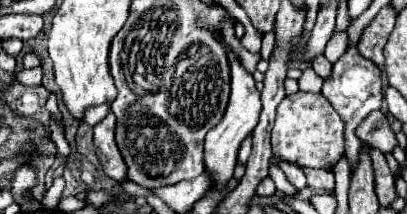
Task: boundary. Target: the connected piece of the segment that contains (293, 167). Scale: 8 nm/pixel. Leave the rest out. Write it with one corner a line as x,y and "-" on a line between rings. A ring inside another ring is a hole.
280,162
278,163
278,167
286,173
286,177
288,177
288,181
296,187
296,189
302,189
302,187
306,187
306,175
302,173
302,167
296,164
291,164
288,162

